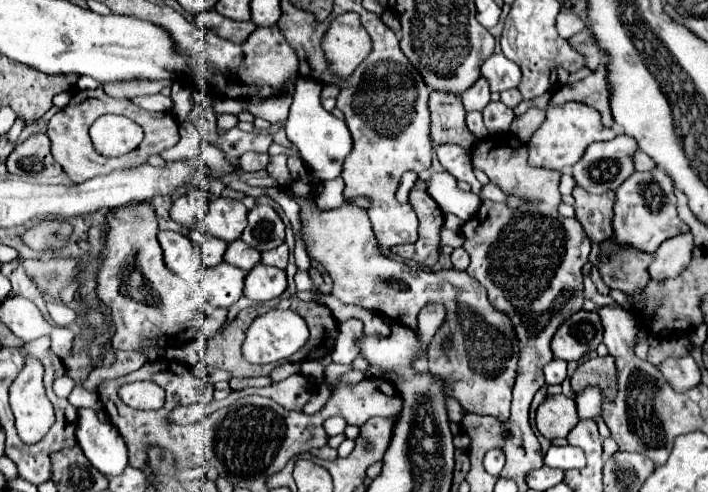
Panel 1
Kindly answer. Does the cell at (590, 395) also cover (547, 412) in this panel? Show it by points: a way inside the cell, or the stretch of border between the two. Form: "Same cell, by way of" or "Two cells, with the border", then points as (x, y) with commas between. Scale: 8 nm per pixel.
Two cells, with the border (575, 398), (578, 417), (581, 420)

